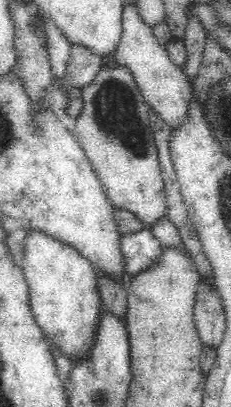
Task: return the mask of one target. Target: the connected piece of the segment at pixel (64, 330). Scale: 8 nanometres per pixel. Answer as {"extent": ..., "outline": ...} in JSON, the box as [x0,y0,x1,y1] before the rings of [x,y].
{"extent":[22,230,103,363],"outline":[[[30,230],[24,241],[22,271],[31,291],[31,309],[39,328],[73,363],[90,359],[102,324],[103,303],[98,273],[91,262],[69,245]]]}

